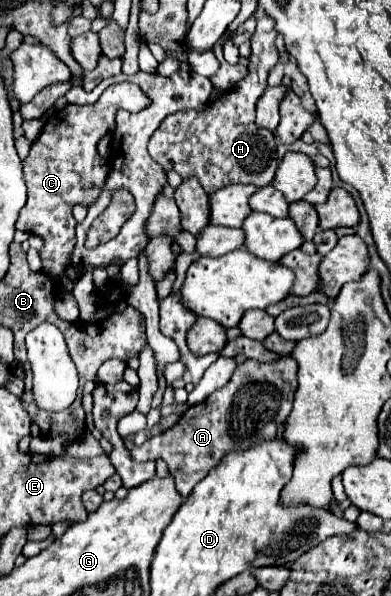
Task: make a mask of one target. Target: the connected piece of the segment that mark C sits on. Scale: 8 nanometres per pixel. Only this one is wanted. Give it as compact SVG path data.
M121 82L105 90L99 102L91 106L73 106L67 104L63 110L57 110L45 122L39 138L33 142L29 156L23 160L25 182L27 182L27 204L19 212L17 228L29 234L37 234L45 240L41 250L43 272L59 278L61 272L69 266L69 252L75 246L75 218L71 214L75 204L97 202L101 188L105 186L107 174L111 170L109 162L99 156L97 144L103 136L113 134L117 110L125 108L129 112L139 112L149 104L137 84Z

